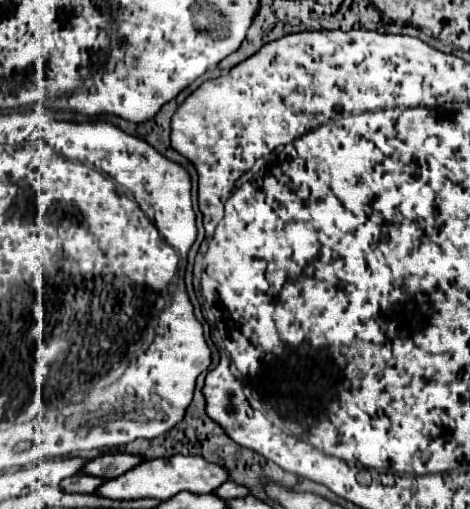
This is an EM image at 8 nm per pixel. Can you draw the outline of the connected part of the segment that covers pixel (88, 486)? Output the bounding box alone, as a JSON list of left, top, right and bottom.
[60,475,104,493]

